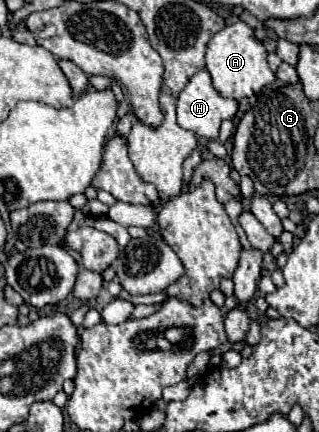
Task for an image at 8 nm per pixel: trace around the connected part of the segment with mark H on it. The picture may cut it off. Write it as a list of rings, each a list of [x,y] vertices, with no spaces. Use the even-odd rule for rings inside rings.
[[[203,69],[199,73],[195,73],[187,87],[177,95],[177,123],[187,129],[193,131],[197,137],[203,139],[217,139],[219,137],[219,125],[225,119],[233,119],[235,113],[239,109],[239,103],[235,99],[223,97],[211,83],[211,75]]]

